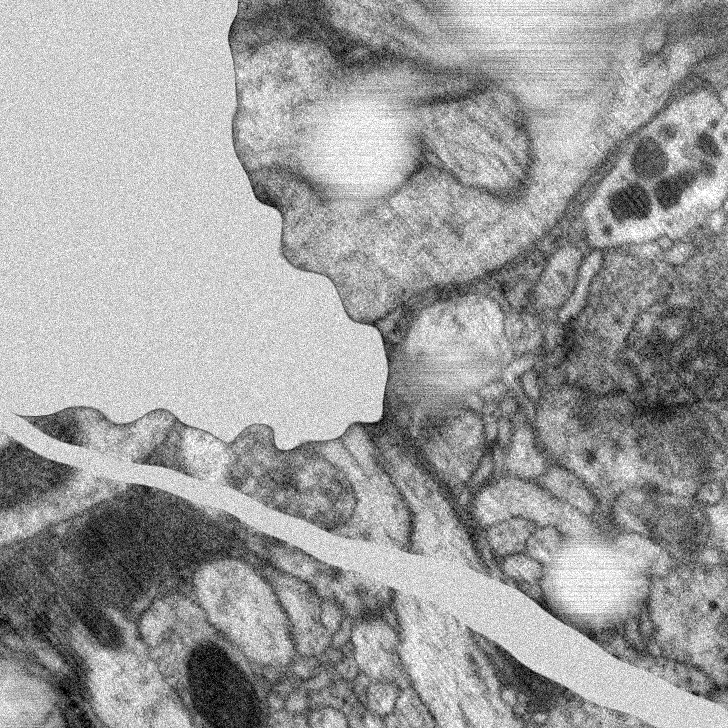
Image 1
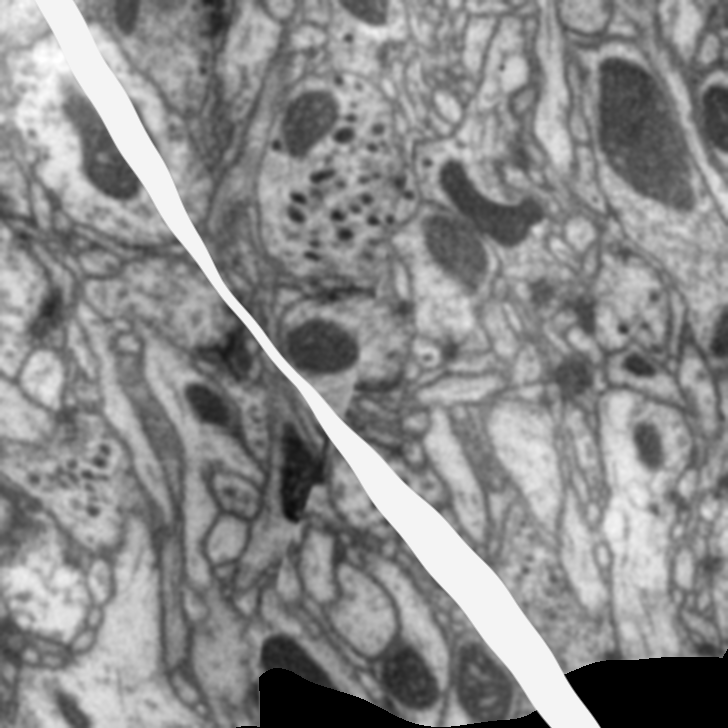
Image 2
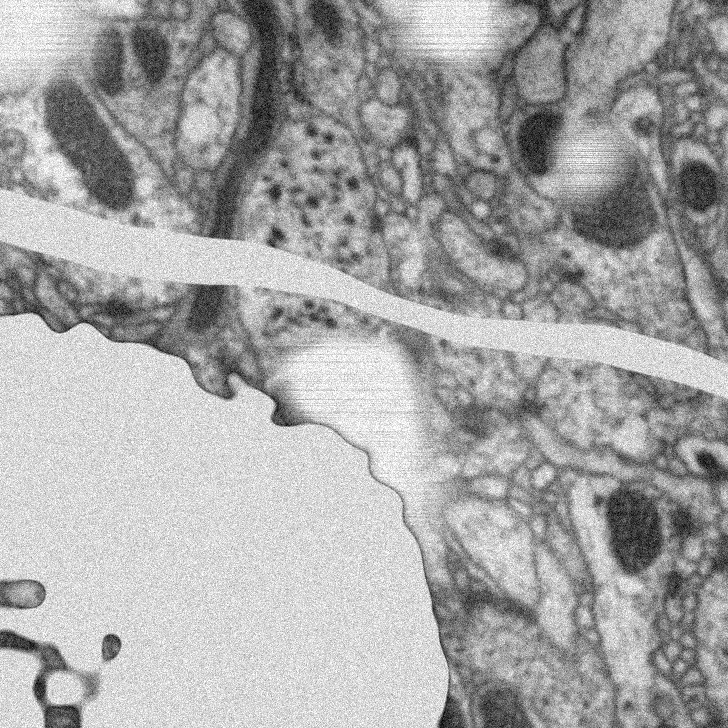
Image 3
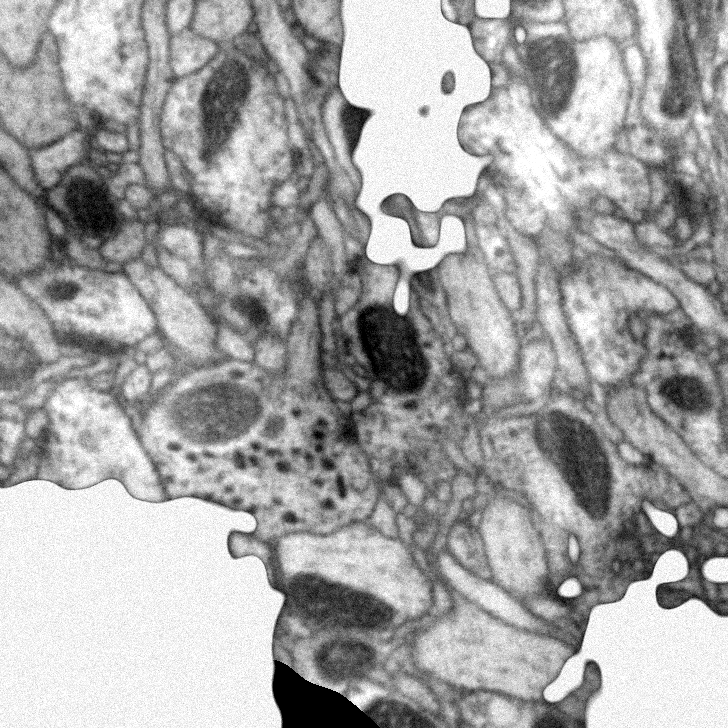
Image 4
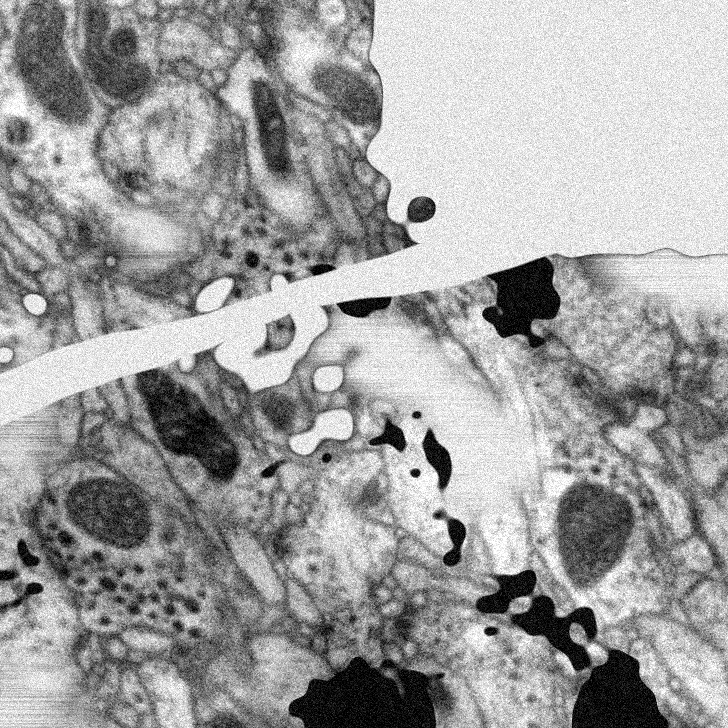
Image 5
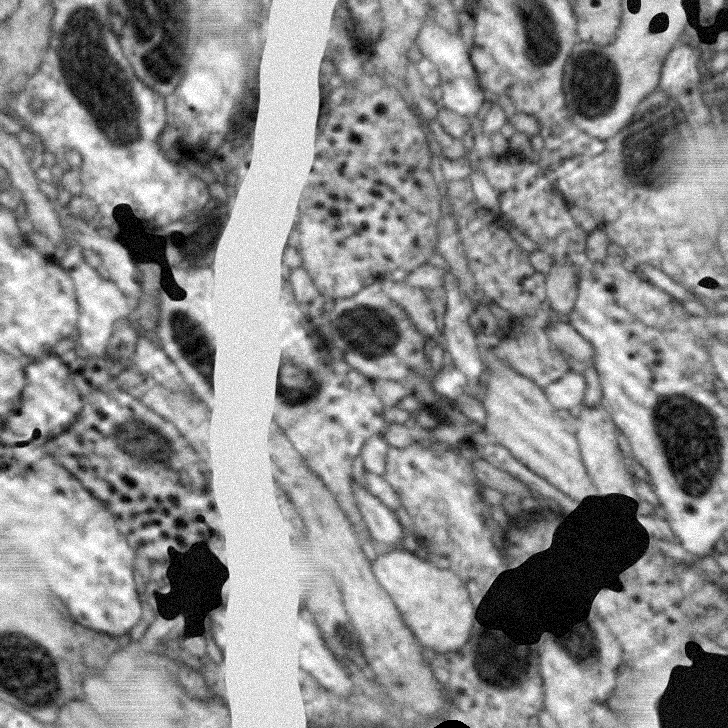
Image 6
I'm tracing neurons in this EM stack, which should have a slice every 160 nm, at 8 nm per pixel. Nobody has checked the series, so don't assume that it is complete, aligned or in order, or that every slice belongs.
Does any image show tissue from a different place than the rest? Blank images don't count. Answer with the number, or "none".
1

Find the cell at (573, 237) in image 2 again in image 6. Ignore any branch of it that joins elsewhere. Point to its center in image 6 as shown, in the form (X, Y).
(560, 285)

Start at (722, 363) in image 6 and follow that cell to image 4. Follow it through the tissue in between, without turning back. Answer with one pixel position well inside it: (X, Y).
(597, 298)

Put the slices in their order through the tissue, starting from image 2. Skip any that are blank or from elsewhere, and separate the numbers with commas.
2, 3, 6, 5, 4

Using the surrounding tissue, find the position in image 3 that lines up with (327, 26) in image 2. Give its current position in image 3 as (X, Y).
(297, 55)

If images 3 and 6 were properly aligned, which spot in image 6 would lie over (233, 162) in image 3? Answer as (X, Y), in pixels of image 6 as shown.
(233, 124)

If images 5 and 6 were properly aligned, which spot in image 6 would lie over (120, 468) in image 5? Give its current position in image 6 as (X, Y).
(151, 395)

